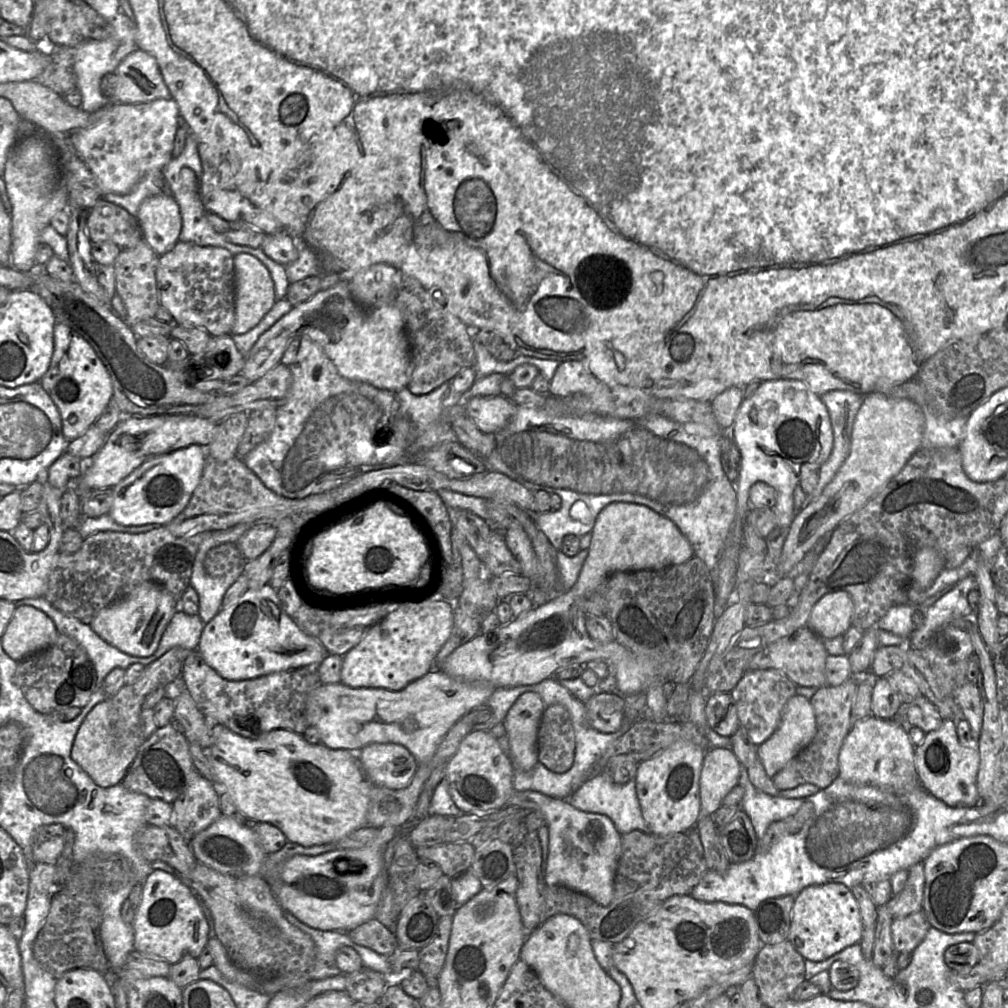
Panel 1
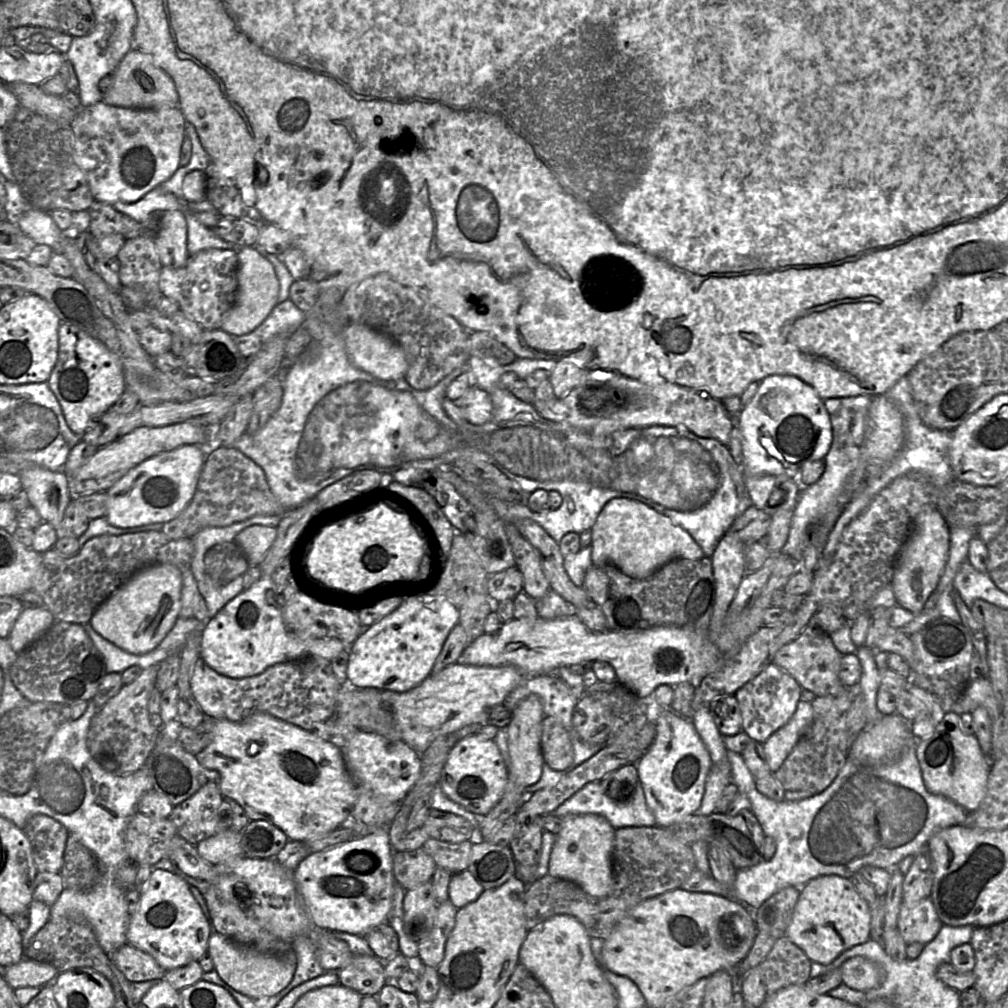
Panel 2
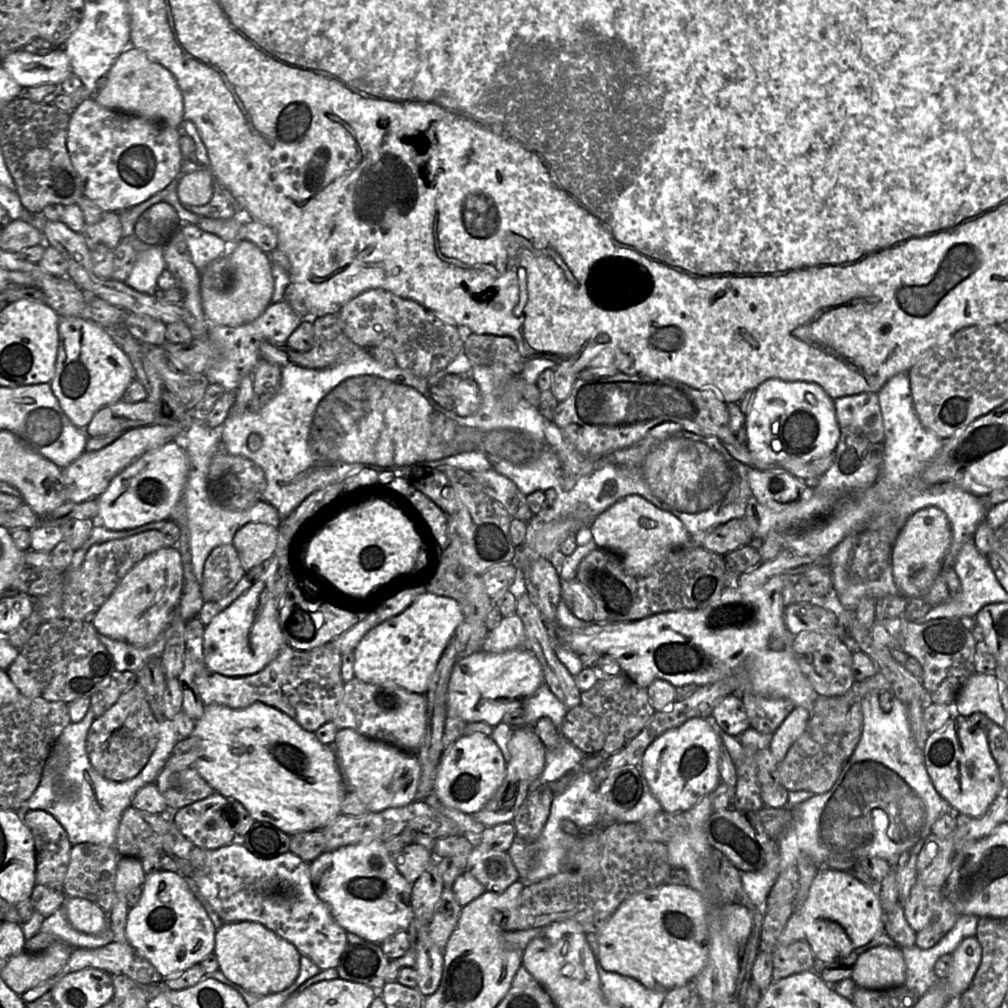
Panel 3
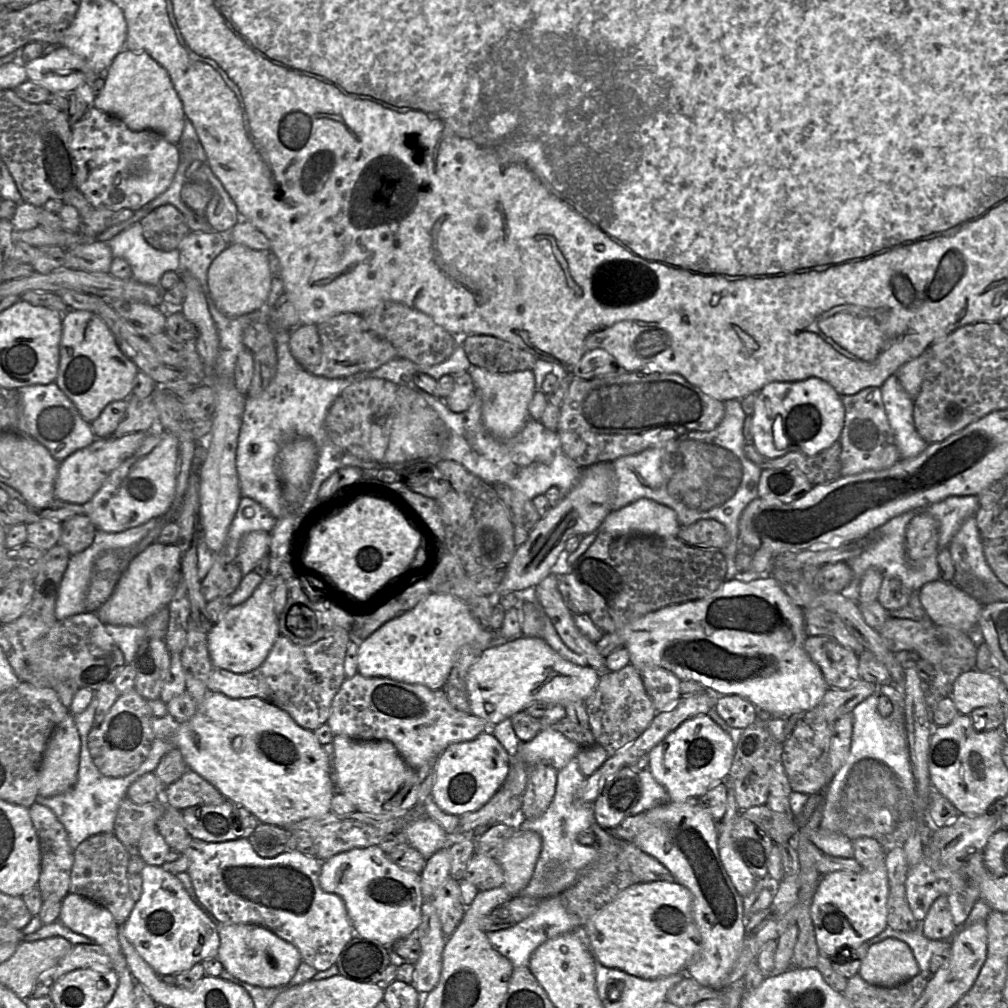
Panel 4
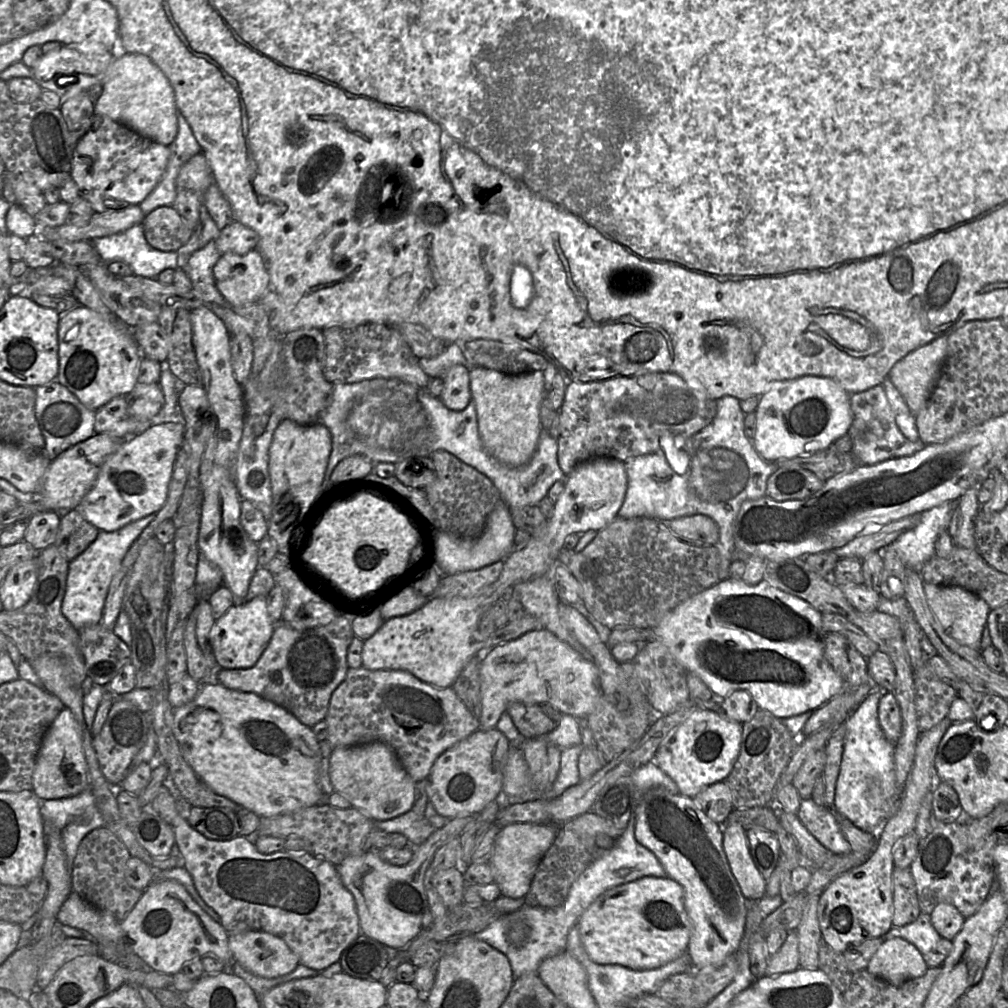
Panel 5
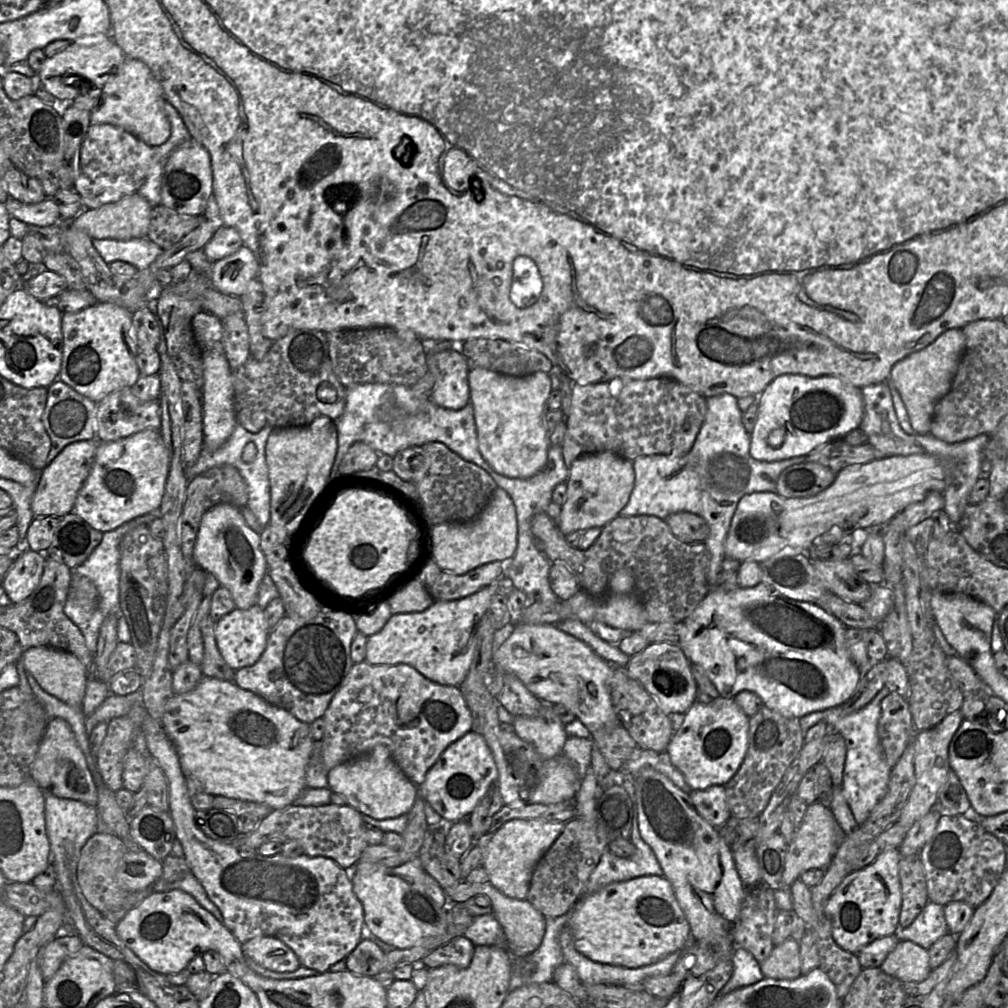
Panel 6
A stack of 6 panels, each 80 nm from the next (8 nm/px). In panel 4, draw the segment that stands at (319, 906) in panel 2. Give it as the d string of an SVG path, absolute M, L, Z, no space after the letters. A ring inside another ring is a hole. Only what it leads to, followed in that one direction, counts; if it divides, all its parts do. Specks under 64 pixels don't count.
M378 845L351 849L323 861L319 883L325 892L342 898L358 935L384 947L416 932L421 923L420 874L400 868Z

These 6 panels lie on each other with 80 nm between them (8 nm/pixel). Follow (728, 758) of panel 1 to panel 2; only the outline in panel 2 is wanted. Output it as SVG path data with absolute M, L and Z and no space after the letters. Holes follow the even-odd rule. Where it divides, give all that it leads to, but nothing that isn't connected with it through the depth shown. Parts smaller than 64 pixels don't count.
M729 762L727 764L716 764L712 766L707 775L701 805L695 814L711 815L716 812L717 802L719 801L724 788L732 783Z

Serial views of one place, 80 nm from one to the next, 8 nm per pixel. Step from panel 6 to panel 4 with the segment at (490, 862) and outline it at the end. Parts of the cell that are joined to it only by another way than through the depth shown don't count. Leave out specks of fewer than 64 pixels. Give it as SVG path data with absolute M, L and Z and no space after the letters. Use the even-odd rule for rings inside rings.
M517 829L496 857L504 874L504 885L512 895L519 894L530 882L542 848L541 836L533 831Z

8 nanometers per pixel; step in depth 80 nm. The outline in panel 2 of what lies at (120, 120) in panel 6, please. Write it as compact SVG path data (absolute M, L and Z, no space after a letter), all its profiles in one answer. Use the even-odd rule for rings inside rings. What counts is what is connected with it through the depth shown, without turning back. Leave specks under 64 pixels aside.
M133 47L121 60L113 74L109 91L103 94L104 104L126 108L151 109L162 105L178 105L179 95L173 79L161 69L151 54Z

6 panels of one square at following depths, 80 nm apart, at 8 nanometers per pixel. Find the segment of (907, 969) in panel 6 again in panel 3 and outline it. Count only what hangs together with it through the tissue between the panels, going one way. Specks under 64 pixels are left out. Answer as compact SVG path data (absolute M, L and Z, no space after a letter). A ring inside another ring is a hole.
M879 946L864 952L857 958L850 979L856 987L871 990L903 985L906 964L901 948Z

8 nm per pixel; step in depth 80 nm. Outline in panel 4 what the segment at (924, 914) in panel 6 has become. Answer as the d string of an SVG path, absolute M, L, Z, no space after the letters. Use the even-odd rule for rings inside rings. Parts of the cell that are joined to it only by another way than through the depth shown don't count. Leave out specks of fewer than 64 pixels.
M920 923L918 929L914 932L902 932L896 931L887 927L881 934L869 940L870 946L881 943L886 939L896 939L905 942L913 952L913 955L918 963L920 973L930 973L930 960L945 946L951 945L951 939L949 941L931 940L924 936L922 932L922 923Z

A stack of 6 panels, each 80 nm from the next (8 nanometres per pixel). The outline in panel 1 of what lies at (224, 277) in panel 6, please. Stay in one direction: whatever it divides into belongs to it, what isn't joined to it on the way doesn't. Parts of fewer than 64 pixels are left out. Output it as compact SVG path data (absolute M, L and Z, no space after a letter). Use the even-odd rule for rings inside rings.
M239 253L234 256L235 266L235 321L232 335L244 334L253 329L276 302L275 286L267 267L256 257Z

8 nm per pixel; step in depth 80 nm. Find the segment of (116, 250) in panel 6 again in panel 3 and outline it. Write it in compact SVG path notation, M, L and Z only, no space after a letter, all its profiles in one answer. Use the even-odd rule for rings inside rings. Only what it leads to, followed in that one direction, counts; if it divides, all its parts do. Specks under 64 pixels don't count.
M134 235L124 240L137 252L135 265L125 283L139 292L153 295L158 290L157 280L166 269L163 247L146 244Z

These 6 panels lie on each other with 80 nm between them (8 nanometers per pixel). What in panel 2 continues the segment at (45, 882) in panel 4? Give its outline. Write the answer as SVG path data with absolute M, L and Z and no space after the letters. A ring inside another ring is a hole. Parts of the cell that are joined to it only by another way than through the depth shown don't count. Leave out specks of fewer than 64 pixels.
M45 814L31 816L23 829L28 836L38 872L61 872L69 832L64 825Z

